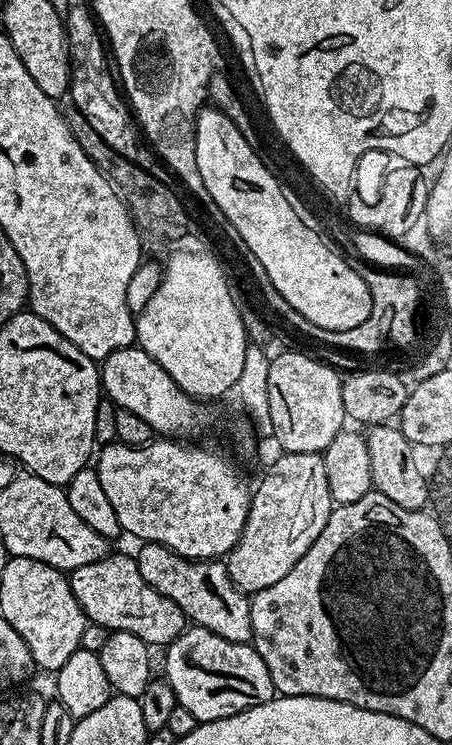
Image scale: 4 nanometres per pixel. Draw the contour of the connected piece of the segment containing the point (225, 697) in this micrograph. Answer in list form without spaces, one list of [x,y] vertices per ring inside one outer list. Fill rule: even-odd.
[[[188,626],[179,638],[163,649],[163,652],[163,679],[167,680],[174,690],[177,705],[189,710],[198,722],[230,718],[242,710],[250,710],[254,706],[270,702],[277,695],[274,682],[270,678],[270,670],[266,670],[266,662],[262,662],[251,643],[230,642],[214,634],[209,628]]]

